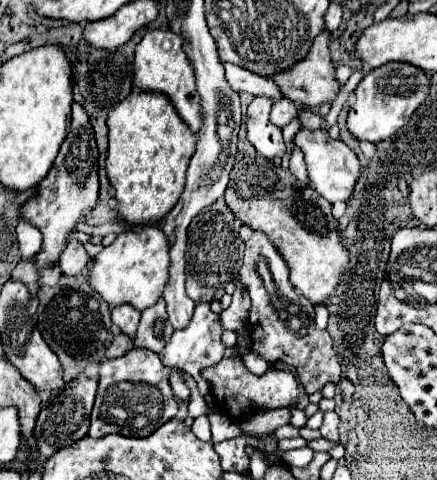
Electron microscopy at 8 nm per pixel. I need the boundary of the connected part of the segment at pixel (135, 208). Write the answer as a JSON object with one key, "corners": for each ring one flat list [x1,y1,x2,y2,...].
{"corners":[[133,91,125,101,121,101,115,109,111,109,107,117,107,127,109,127,109,145,107,145,107,157,105,157,105,167,107,167,107,177,113,191,117,205,117,215,127,223,127,225,145,225,153,221,161,221,171,209,173,203,181,197,183,185,185,185,185,171,189,165,189,159,193,157,193,147,195,147,195,135,189,131,189,127,181,121,169,99,161,93,147,93,147,91]]}

